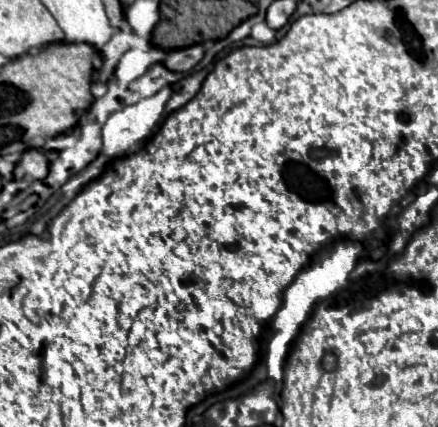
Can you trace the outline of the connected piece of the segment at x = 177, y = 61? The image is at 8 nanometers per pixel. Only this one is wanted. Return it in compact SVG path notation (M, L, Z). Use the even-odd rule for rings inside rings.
M193 45L193 47L169 51L163 65L175 73L187 73L189 69L193 69L201 61L201 57L203 57L201 45Z

